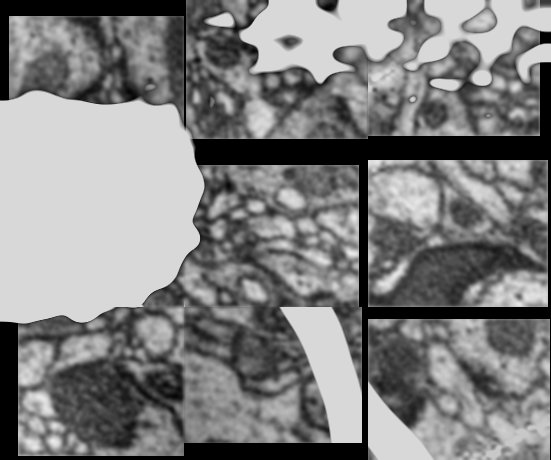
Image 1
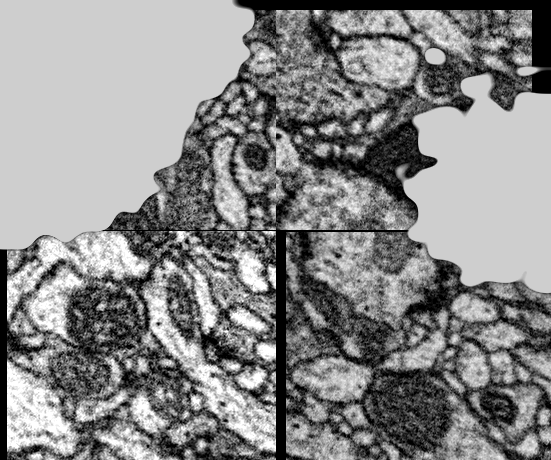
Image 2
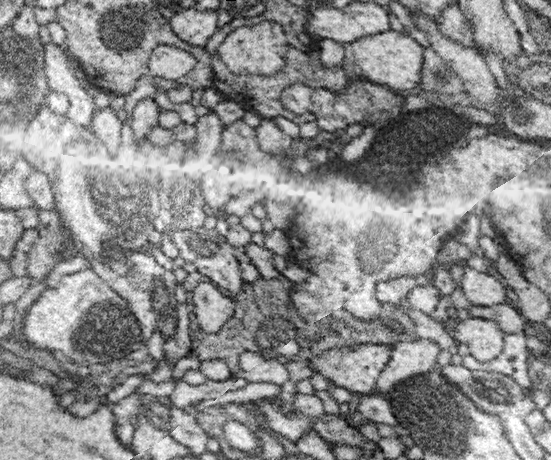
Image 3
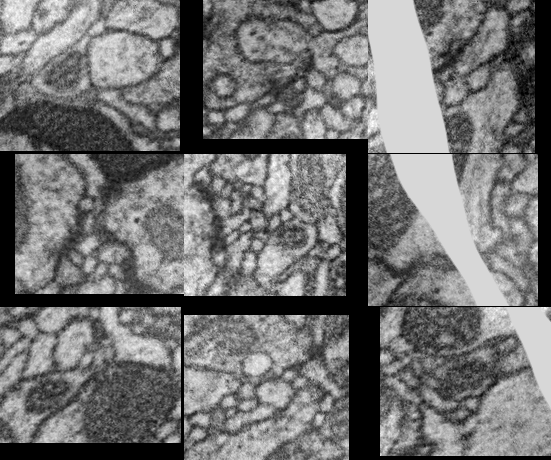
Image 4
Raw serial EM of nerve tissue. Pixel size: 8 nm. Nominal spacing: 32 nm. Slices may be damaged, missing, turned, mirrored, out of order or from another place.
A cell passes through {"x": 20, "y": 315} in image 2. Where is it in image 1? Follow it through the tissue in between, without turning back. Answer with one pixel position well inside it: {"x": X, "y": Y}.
{"x": 196, "y": 307}

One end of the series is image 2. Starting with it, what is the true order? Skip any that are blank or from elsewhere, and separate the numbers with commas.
2, 4, 1, 3

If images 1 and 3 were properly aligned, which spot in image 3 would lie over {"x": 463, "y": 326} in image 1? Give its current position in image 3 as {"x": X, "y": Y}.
{"x": 76, "y": 24}

